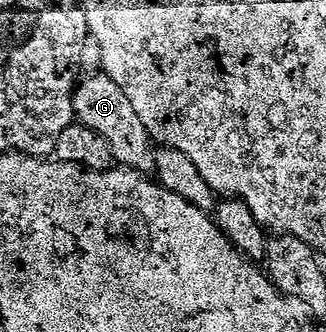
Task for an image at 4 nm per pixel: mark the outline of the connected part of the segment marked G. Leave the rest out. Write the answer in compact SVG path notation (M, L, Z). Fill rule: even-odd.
M103 71L90 73L82 78L75 84L73 93L73 111L77 122L101 133L108 141L111 160L115 164L131 166L143 173L151 172L154 167L154 145L144 129L144 123L137 116L132 101L128 100L120 85Z

